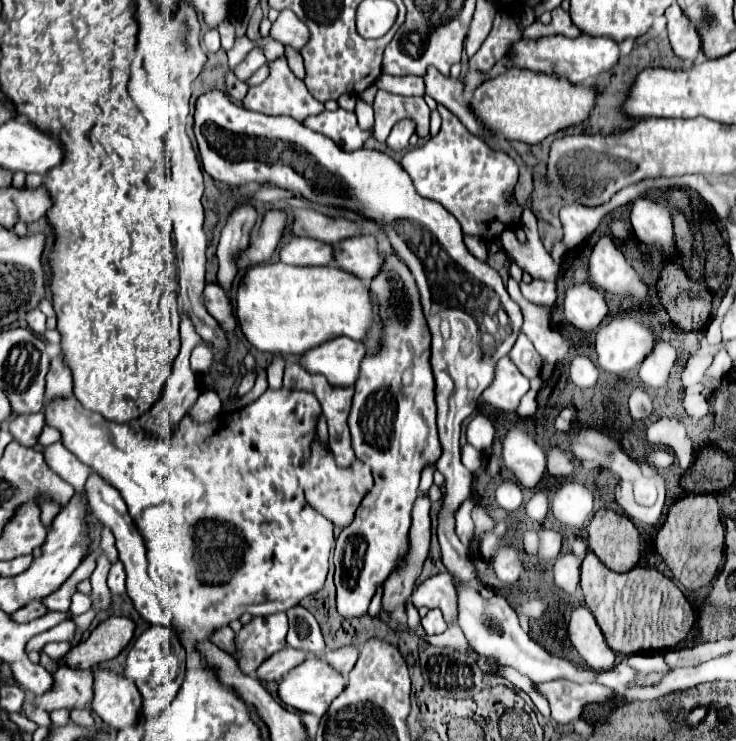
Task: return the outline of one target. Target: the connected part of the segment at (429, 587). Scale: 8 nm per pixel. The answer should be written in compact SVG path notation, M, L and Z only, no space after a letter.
M442 574L442 576L432 576L426 582L422 582L414 596L412 602L416 608L426 606L426 608L440 608L446 622L454 624L456 622L456 608L458 608L458 590L454 586L452 574Z

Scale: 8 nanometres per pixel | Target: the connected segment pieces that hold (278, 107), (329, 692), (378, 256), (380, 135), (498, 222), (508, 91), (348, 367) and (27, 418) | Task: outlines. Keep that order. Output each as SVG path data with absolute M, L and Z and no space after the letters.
M276 60L276 62L270 64L270 76L262 84L252 86L248 90L248 94L244 98L244 106L248 110L256 110L256 112L262 112L262 114L272 114L272 116L286 114L286 116L292 116L298 122L302 122L310 114L318 114L320 110L324 110L324 104L320 104L314 96L310 96L306 84L292 74L286 60Z
M310 656L304 664L296 666L292 672L288 672L288 676L284 676L280 680L280 688L278 694L282 698L284 704L288 704L290 708L300 710L302 714L314 714L314 716L324 716L332 704L334 698L338 698L348 686L348 676L338 672L336 668L332 668L328 662Z
M354 236L336 244L336 264L360 280L370 282L382 272L384 256L374 236Z
M378 90L374 100L374 116L376 116L376 124L372 136L378 142L386 142L394 124L404 118L416 122L418 138L426 138L430 134L430 108L426 106L424 98L406 98L386 90Z
M438 106L442 116L440 132L430 138L422 148L408 150L402 160L402 168L412 178L416 192L424 198L440 202L452 212L466 234L474 234L490 242L498 238L520 216L520 206L508 202L508 192L514 190L518 180L516 162L498 150L492 150L484 140L472 136L462 122L444 106Z
M510 68L498 78L482 82L474 90L470 106L492 132L502 134L508 140L538 144L550 134L558 134L560 130L586 122L598 96L600 92L596 86L572 84L568 78L556 78L544 72Z
M340 336L306 352L302 356L302 366L312 374L324 374L332 386L354 386L366 354L366 344Z
M20 414L10 422L10 432L14 440L22 442L24 446L36 446L38 438L44 428L44 414Z

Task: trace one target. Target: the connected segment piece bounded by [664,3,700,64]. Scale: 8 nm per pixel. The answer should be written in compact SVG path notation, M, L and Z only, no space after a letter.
M677 3L672 4L664 12L664 16L668 20L668 38L670 38L670 46L674 54L686 64L694 64L698 58L698 50L700 50L698 32L688 24L686 16L682 14Z

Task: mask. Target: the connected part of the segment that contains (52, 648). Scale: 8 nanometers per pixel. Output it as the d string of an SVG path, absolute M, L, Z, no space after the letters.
M48 642L44 646L44 652L52 658L52 660L58 660L62 658L66 652L68 652L68 642Z

